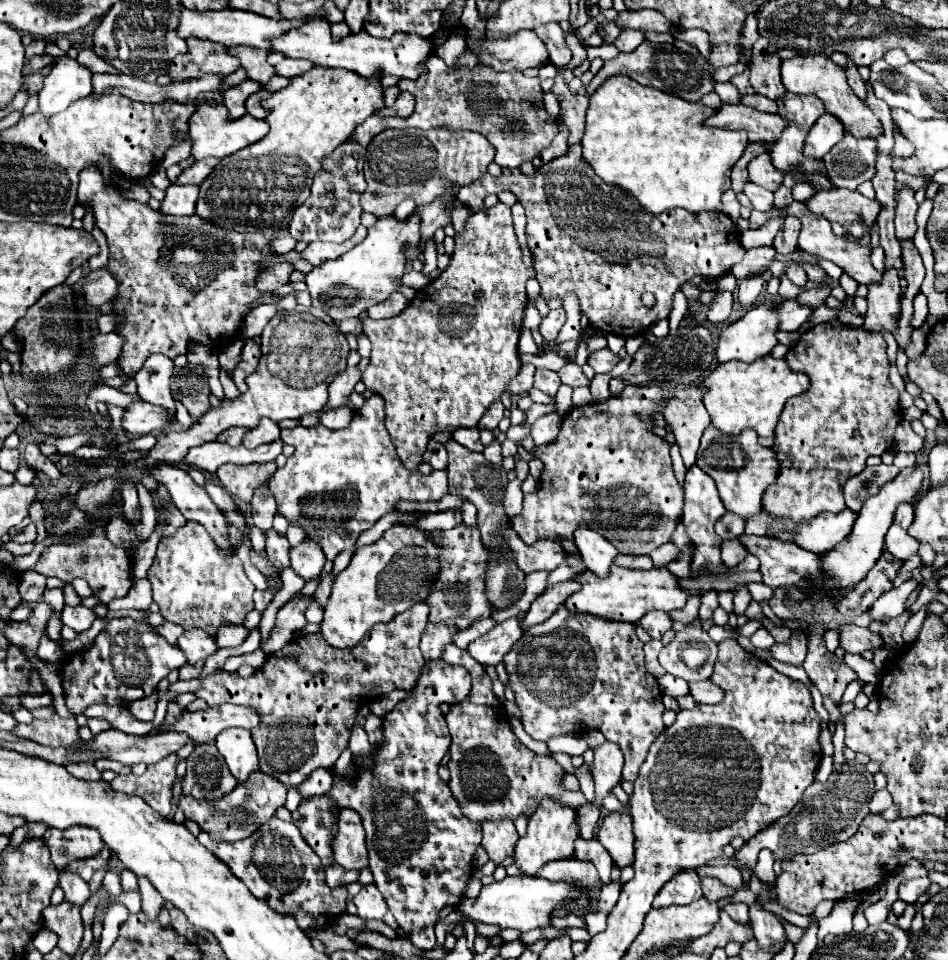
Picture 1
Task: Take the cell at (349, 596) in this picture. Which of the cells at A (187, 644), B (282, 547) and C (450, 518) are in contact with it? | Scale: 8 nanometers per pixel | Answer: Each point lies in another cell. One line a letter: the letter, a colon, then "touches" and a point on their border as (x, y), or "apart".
A: apart
B: apart
C: touches (420, 527)

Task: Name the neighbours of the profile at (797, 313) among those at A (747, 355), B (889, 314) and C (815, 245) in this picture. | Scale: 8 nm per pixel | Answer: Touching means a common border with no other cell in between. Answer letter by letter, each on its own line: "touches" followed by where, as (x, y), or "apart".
A: touches (774, 315)
B: apart
C: apart

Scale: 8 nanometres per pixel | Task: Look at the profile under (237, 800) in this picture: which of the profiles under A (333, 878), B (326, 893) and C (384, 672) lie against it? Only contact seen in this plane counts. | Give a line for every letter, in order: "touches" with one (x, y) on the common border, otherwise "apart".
A: apart
B: touches (236, 839)
C: touches (274, 778)

